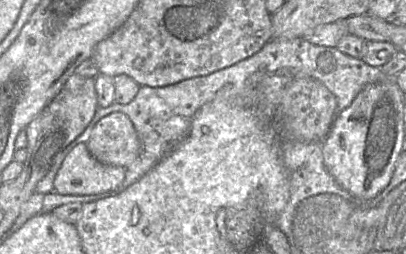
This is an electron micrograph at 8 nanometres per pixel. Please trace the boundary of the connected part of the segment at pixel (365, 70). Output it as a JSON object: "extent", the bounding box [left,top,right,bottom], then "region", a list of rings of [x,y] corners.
{"extent":[35,38,388,194],"region":[[[272,38],[250,57],[211,74],[162,87],[140,86],[135,98],[128,104],[113,102],[107,107],[98,106],[86,129],[58,155],[49,172],[38,182],[35,191],[42,194],[54,191],[53,181],[65,157],[76,145],[90,139],[96,123],[106,115],[113,112],[127,115],[141,143],[139,156],[125,168],[125,178],[119,187],[119,191],[122,191],[144,176],[188,135],[195,113],[203,105],[213,101],[219,92],[245,98],[252,104],[257,103],[269,120],[274,122],[275,109],[280,103],[283,89],[289,79],[297,76],[313,78],[325,85],[336,98],[337,113],[346,108],[366,86],[388,78],[379,67],[349,56],[337,47],[315,45],[304,38]]]}

